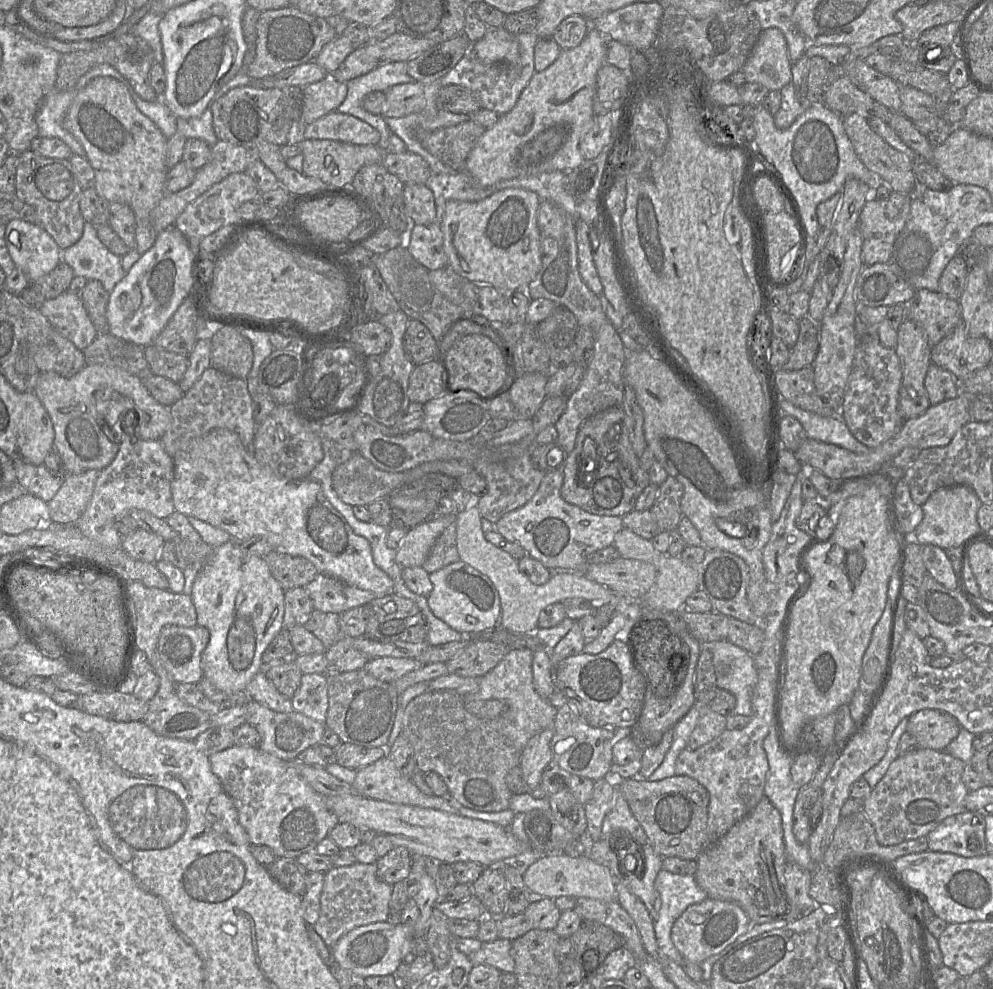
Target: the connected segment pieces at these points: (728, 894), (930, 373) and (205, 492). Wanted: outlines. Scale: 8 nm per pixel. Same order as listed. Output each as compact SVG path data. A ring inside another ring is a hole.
M764 796L745 818L736 823L717 842L705 847L696 861L698 867L694 877L699 887L707 893L709 898L739 905L751 923L762 924L777 920L792 922L803 916L786 893L784 878L786 849L783 839L782 818L767 796Z
M931 363L924 380L930 405L956 398L961 389L960 383L947 370Z
M224 428L211 430L206 435L192 440L188 447L184 450L178 451L172 457L172 460L174 469L173 480L171 483L171 493L176 512L182 513L187 517L191 516L197 518L214 527L220 528L230 534L232 539L238 541L239 543L254 536L263 537L272 545L273 550L287 553L292 556L303 557L315 566L319 574L326 574L348 585L370 591L377 596L376 598L393 593L393 581L385 572L375 565L369 541L366 538L357 535L353 531L341 513L339 513L327 500L320 484L310 480L308 477L298 481L284 481L278 478L271 471L264 468L264 466L255 458L254 454L251 454L244 446L239 436L233 431Z

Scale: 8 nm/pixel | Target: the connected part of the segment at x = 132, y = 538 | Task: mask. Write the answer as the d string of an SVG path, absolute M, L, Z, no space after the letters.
M138 529L123 536L122 549L132 558L147 563L155 563L159 559L164 539L145 529Z

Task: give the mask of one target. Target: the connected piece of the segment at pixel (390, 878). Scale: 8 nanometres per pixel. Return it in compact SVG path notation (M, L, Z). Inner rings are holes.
M394 847L377 860L377 876L385 883L394 885L409 877L411 865L412 854L404 847Z

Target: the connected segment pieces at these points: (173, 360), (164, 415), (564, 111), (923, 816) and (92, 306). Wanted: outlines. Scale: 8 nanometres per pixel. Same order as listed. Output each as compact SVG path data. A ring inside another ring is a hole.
M154 344L144 347L144 355L154 375L163 376L177 384L188 367L186 356L167 351Z
M93 364L85 365L82 370L70 378L61 376L55 372L43 372L39 375L33 392L41 401L51 418L55 432L54 449L61 458L63 470L66 474L81 474L92 469L101 471L110 465L117 455L119 445L107 438L96 421L95 393L99 389L106 388L118 393L120 400L127 403L127 405L133 405L134 411L129 411L128 415L130 418L126 421L126 426L131 430L136 422L139 427L141 439L159 440L171 424L169 407L165 407L157 402L149 393L142 380L126 370L113 366Z
M591 27L578 46L561 49L557 59L549 67L535 72L515 106L482 134L467 157L464 171L481 187L490 187L502 180L551 171L570 172L580 166L585 158L580 151L579 142L592 125L597 72L607 63L607 43L608 38L597 28Z
M916 748L905 755L898 756L864 801L863 812L873 825L878 842L883 846L892 846L926 837L944 819L965 812L965 798L969 793L962 781L965 766L963 761L952 757L946 751Z
M88 280L81 293L82 304L98 334L109 333L106 308L109 293L98 280Z

